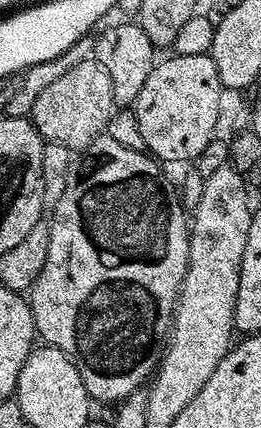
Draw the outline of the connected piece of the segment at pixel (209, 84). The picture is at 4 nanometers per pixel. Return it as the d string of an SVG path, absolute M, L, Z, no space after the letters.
M208 54L167 56L167 60L159 59L148 74L140 94L136 94L132 111L136 114L136 122L140 122L140 134L149 155L162 162L194 162L214 136L223 91L220 74L216 74L216 62L212 62Z

